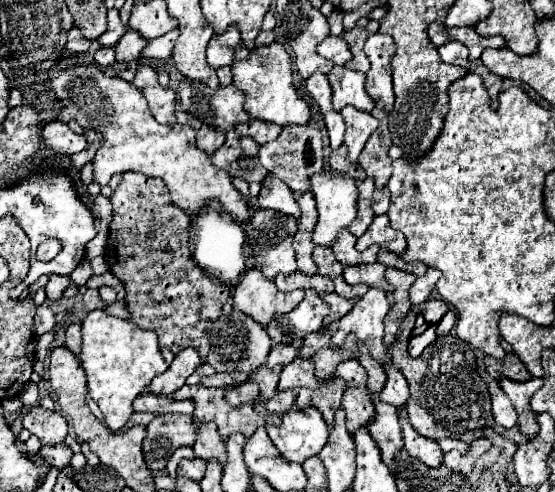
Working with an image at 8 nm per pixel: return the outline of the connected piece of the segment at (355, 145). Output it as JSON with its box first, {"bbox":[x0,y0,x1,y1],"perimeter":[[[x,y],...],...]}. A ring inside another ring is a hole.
{"bbox":[340,106,378,162],"perimeter":[[[344,106],[340,110],[340,114],[344,116],[346,122],[346,136],[344,142],[348,146],[348,158],[352,162],[358,160],[366,140],[372,136],[372,132],[378,128],[378,120],[374,116],[370,116],[368,112],[356,110],[352,106]]]}

